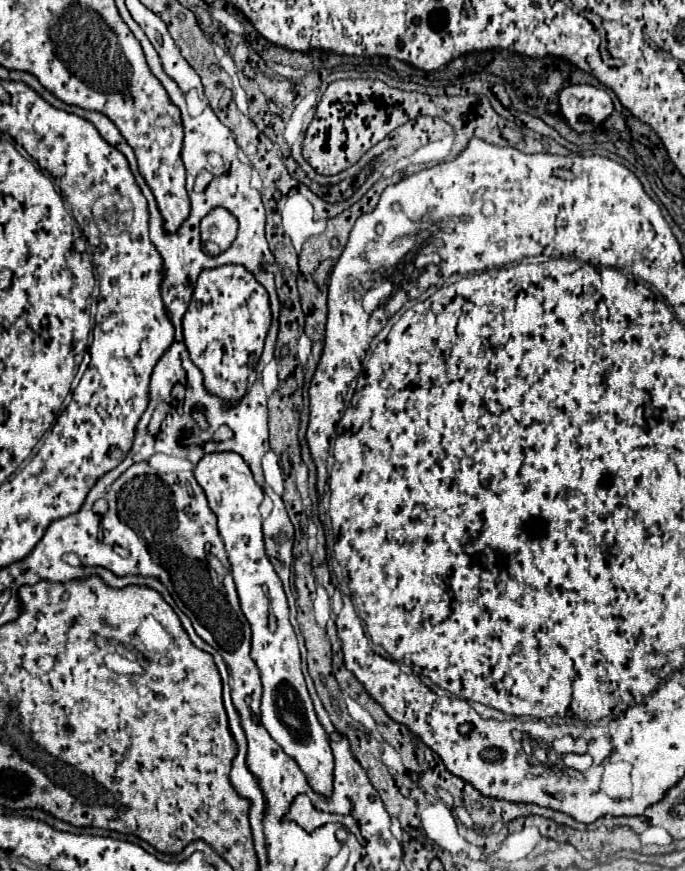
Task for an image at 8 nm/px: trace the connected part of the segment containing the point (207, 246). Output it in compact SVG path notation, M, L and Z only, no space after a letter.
M215 208L201 220L201 248L209 256L225 252L237 236L237 220L223 208Z

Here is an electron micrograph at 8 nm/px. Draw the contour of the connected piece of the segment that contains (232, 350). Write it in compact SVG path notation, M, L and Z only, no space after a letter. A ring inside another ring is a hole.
M229 264L199 274L193 298L183 316L183 336L191 362L201 370L205 390L229 406L245 396L247 376L263 352L263 340L271 324L269 296L243 266Z

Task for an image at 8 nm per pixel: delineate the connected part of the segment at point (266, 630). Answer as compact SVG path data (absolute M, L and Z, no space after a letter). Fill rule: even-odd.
M237 452L205 454L195 466L195 478L207 494L209 508L217 516L219 534L223 538L231 562L231 574L241 600L241 610L251 624L251 632L253 632L251 658L259 668L261 682L263 682L261 724L267 728L271 738L283 748L283 752L299 764L299 768L307 776L309 786L317 794L329 798L333 794L335 762L333 762L329 738L315 716L313 702L309 698L305 678L301 674L301 656L299 656L295 630L289 622L287 598L281 580L275 574L273 564L269 562L265 552L261 514L259 514L259 504L263 502L263 490L253 480L249 466Z

